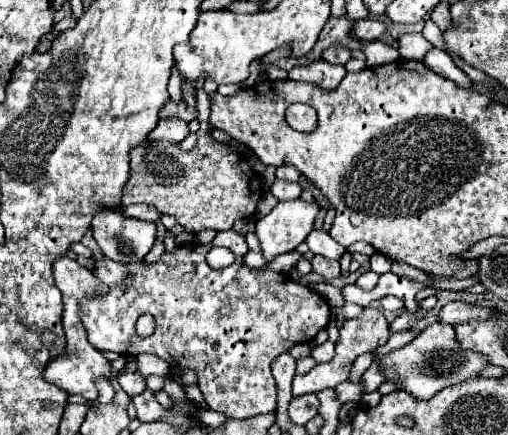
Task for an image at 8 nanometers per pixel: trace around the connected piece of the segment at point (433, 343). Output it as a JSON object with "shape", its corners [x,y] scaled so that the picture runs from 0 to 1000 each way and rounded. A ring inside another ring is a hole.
{"shape":[[[856,743],[841,752],[805,793],[754,821],[762,876],[778,876],[789,899],[801,899],[825,917],[848,917],[872,890],[900,885],[923,867],[939,867],[951,839],[963,839],[959,825],[951,816],[935,816],[931,807],[911,807],[896,779],[892,747],[880,743]]]}

